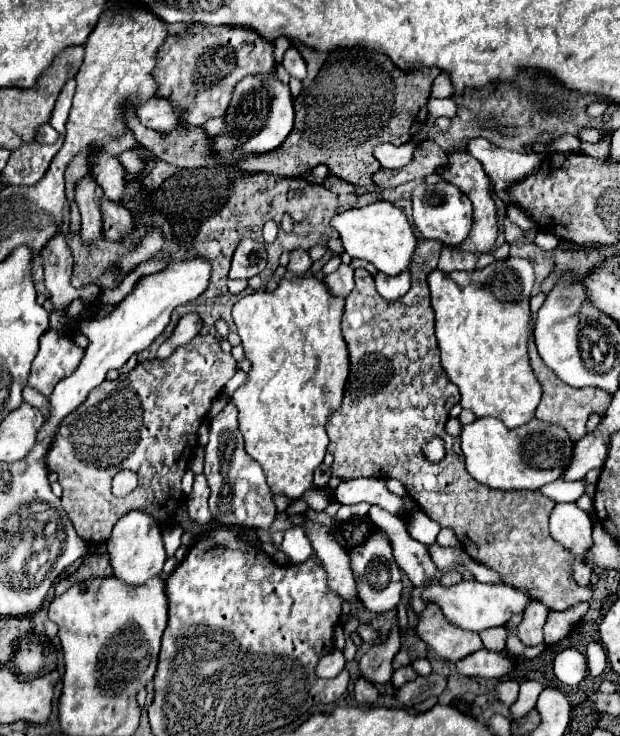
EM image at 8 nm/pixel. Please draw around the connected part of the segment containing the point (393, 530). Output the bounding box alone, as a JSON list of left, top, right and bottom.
[369,506,437,586]

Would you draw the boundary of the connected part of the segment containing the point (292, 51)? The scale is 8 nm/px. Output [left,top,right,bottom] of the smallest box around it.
[283,46,307,80]

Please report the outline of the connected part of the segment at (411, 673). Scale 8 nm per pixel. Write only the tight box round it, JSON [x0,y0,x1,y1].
[391,666,417,688]

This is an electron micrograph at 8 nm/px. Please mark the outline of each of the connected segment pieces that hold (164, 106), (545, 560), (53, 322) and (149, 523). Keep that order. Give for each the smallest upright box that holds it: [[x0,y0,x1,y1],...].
[[135,98,179,132],[327,238,591,610],[41,230,101,330],[107,510,167,586]]

